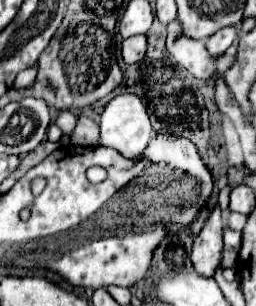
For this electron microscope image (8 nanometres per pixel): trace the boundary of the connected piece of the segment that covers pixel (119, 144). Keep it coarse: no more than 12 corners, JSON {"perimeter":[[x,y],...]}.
{"perimeter":[[136,94],[112,98],[100,144],[142,158],[152,124]]}

